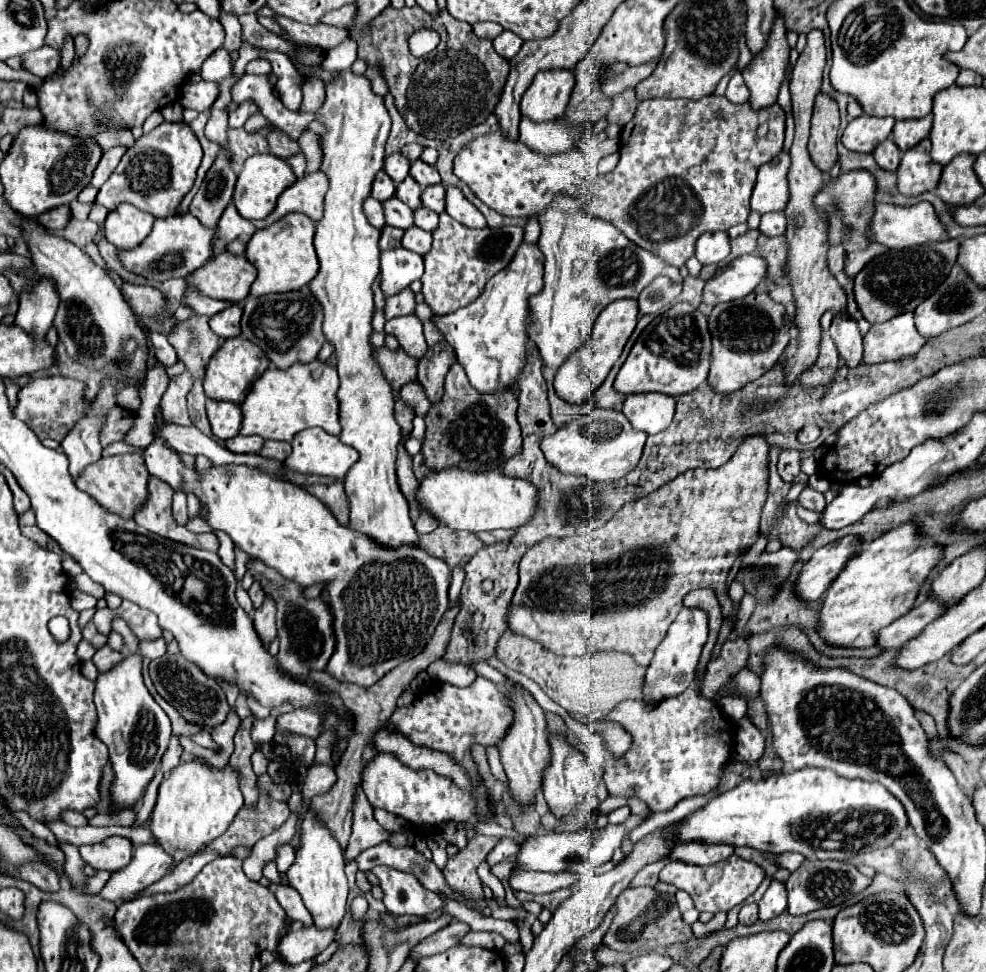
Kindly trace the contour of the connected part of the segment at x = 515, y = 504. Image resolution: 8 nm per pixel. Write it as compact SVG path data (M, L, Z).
M448 468L432 472L420 482L418 500L430 514L434 514L438 520L444 520L452 530L484 532L496 528L520 528L532 522L540 508L536 490L538 488L532 482L512 478L502 472L474 474L468 470Z

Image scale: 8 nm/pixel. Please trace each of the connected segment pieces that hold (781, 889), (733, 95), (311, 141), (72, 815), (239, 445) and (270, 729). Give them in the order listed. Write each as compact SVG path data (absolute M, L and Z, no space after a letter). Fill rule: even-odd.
M772 880L770 888L766 890L766 894L758 902L758 906L760 906L760 920L774 918L782 910L786 910L786 886L784 886L784 882Z
M740 72L730 78L728 88L726 88L726 98L728 98L730 102L738 102L738 104L740 104L740 102L746 102L746 100L750 98L748 86L744 84L744 78L742 78Z
M302 132L298 138L300 150L306 156L306 172L316 172L320 168L320 144L316 144L316 134L314 132Z
M71 810L62 812L62 821L74 827L88 825L88 819L83 814Z
M238 434L238 436L234 436L226 442L226 448L230 452L246 452L248 454L248 452L260 452L262 444L264 444L262 436L242 436L242 434Z
M284 702L282 706L274 708L269 717L265 719L256 718L250 731L252 740L255 743L272 741L276 732L277 716L291 711L292 704L290 702Z

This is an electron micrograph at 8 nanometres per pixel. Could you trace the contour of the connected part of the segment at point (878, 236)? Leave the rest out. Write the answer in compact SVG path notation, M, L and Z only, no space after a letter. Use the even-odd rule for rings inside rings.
M918 202L914 206L894 206L894 204L878 204L872 218L872 240L880 242L888 248L910 248L928 242L938 242L946 238L946 228L940 222L934 206L930 202Z

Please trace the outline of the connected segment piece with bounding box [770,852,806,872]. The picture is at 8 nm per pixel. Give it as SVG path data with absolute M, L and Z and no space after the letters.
M784 852L784 854L780 854L778 858L776 856L770 856L774 862L778 862L782 868L788 868L790 872L794 872L796 868L800 868L802 866L802 862L806 860L804 856L800 856L800 854L794 854L794 852Z

